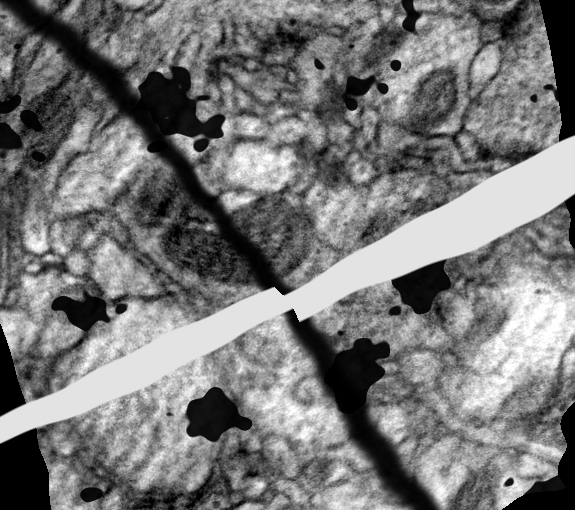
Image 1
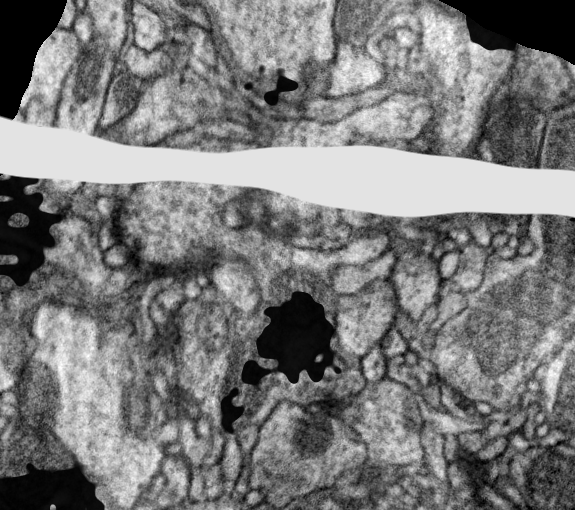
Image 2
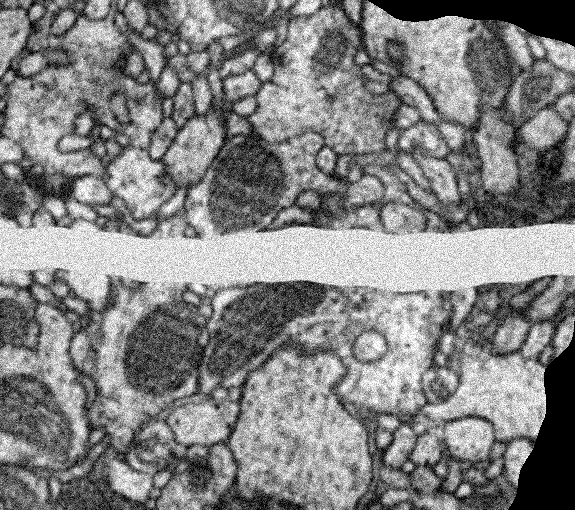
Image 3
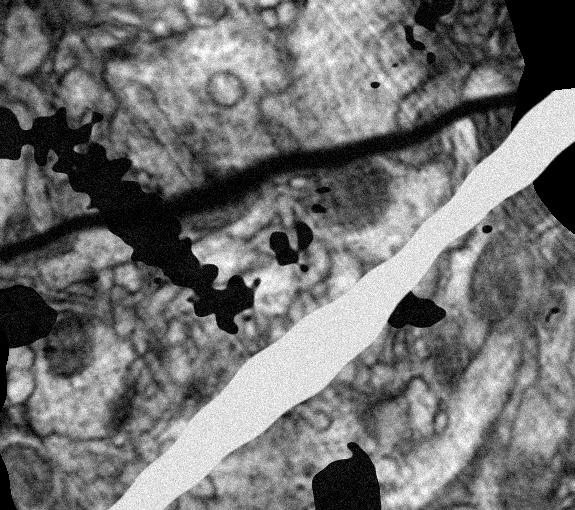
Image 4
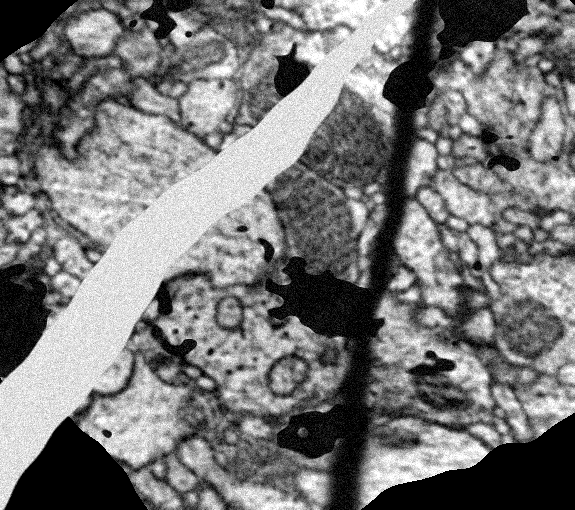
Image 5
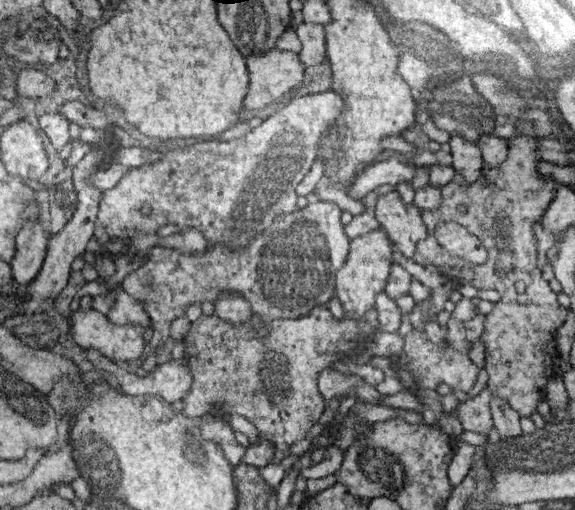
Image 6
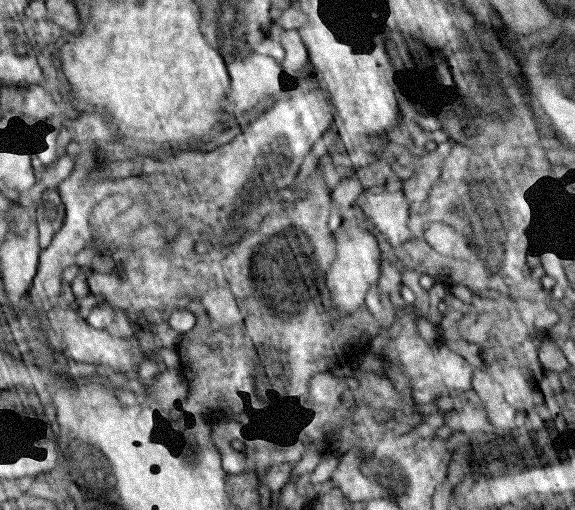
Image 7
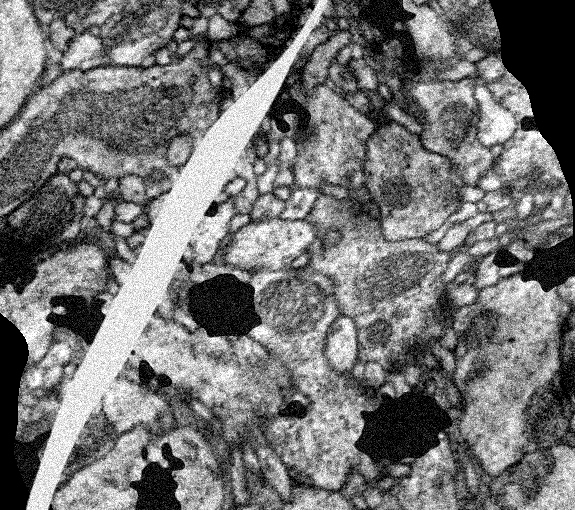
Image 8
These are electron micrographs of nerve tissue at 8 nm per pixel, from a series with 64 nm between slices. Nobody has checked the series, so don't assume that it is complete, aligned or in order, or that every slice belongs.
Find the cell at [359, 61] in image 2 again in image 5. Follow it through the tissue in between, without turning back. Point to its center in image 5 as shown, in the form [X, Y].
[205, 106]

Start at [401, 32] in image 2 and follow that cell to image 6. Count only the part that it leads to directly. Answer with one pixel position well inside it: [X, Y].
[316, 11]

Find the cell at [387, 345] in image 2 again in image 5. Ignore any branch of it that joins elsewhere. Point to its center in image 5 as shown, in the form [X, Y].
[430, 199]

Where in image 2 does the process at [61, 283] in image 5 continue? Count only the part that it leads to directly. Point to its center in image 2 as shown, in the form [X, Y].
[151, 31]

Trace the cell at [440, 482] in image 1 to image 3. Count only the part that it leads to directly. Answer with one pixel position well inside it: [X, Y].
[492, 136]

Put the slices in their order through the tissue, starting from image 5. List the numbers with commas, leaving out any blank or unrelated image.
5, 3, 4, 1, 6, 7, 8, 2

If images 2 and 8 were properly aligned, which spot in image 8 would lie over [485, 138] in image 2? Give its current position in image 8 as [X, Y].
[57, 247]

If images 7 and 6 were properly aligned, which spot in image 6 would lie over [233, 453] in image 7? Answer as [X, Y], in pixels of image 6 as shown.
[235, 445]

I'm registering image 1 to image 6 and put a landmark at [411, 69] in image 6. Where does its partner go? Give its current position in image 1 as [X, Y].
[74, 136]

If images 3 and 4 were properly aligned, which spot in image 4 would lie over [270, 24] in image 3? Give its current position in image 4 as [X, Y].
[67, 305]

